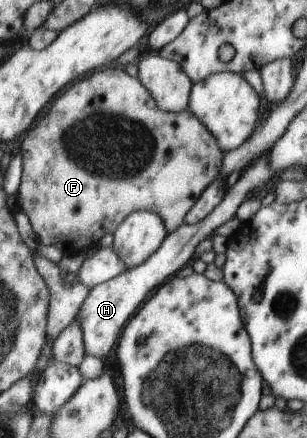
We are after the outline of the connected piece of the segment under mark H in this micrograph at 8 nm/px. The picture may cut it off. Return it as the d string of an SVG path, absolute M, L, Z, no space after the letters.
M267 151L259 159L255 159L251 165L245 167L236 183L228 189L219 205L205 219L202 219L199 223L181 224L177 231L166 235L157 251L154 251L153 255L150 255L141 265L129 268L125 273L91 288L89 295L85 298L81 309L79 309L79 313L75 315L75 321L79 321L79 329L81 329L86 355L99 357L101 360L106 359L107 353L119 341L121 331L131 319L131 315L137 313L137 309L141 307L141 304L160 285L163 285L173 273L178 274L182 268L185 268L185 265L189 263L189 259L195 255L195 250L201 241L212 237L217 228L236 216L237 209L247 199L250 192L259 186L265 187L269 183L275 175L275 171L271 171L269 163L271 161L269 161L269 151Z

